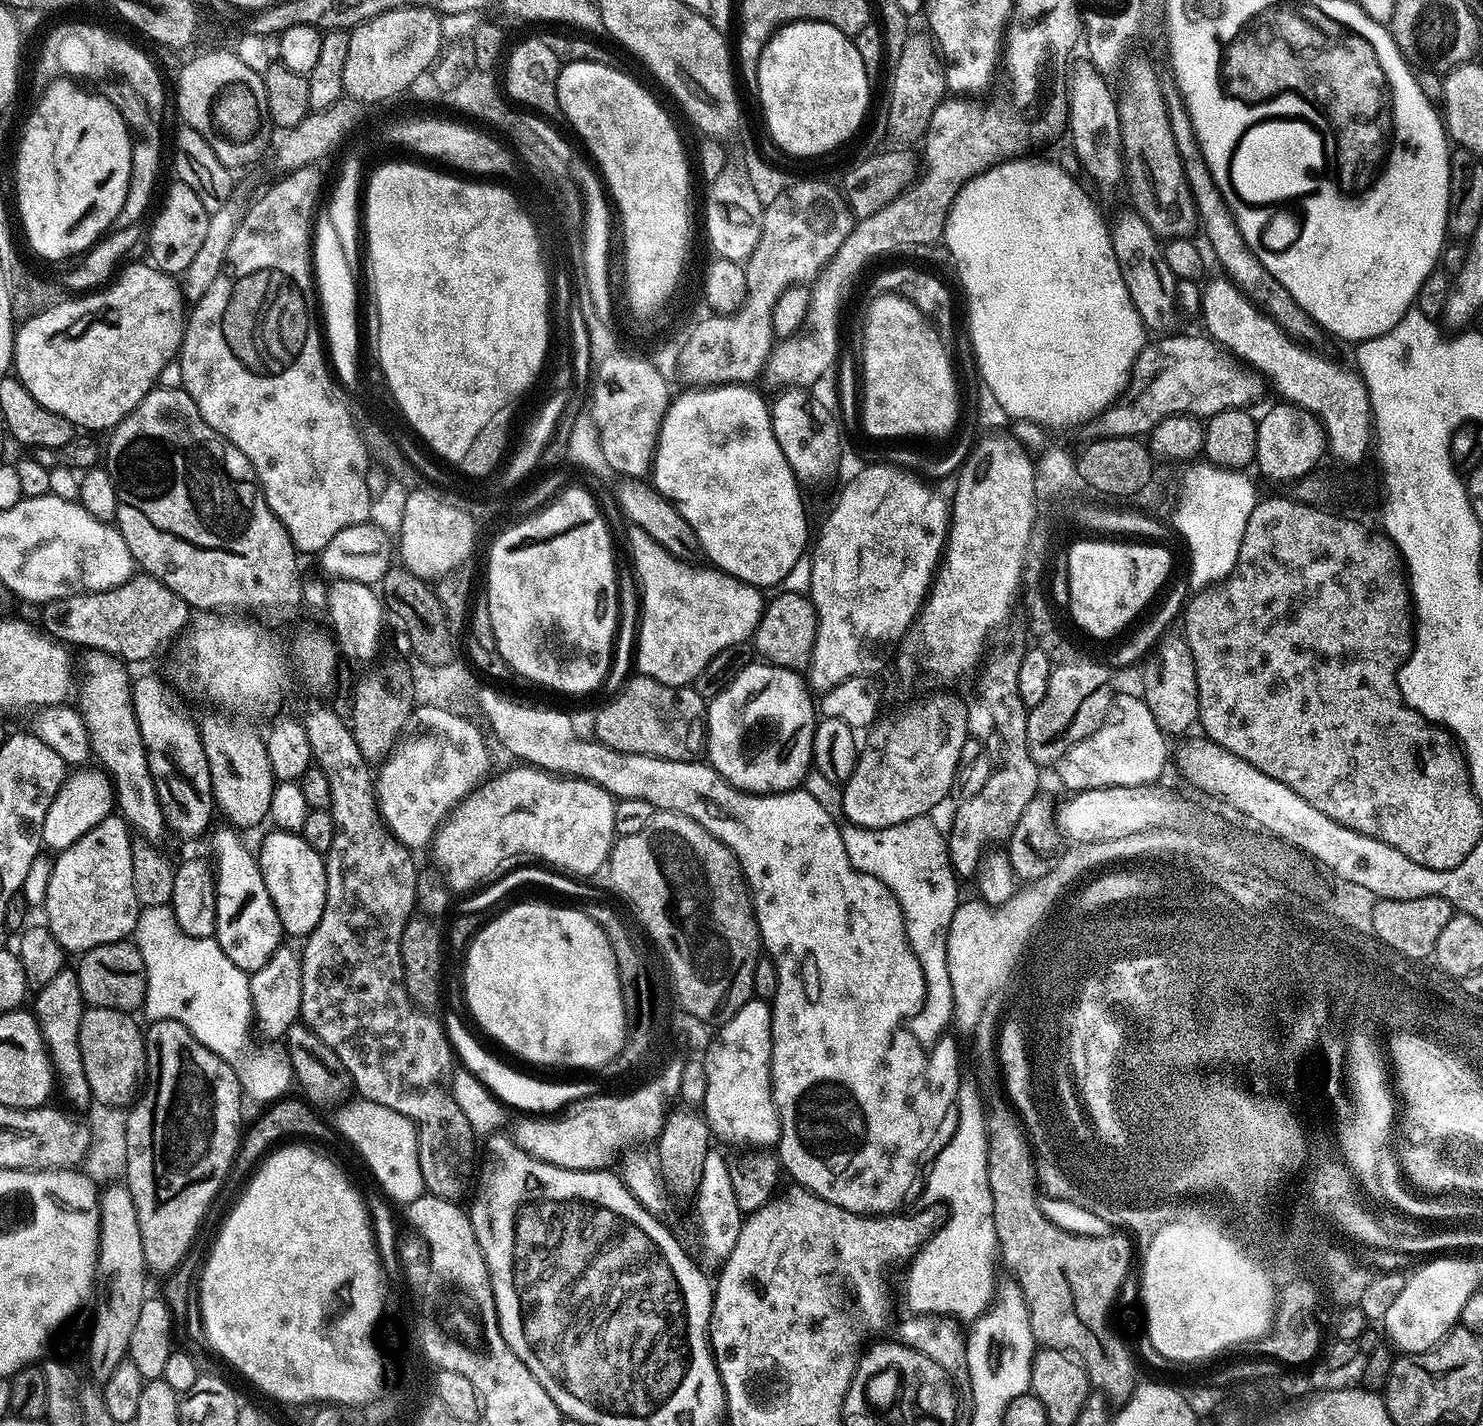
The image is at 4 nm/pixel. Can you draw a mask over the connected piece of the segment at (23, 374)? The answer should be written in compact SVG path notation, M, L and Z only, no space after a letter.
M125 263L119 269L118 275L103 290L97 290L81 295L79 298L64 298L60 304L40 313L37 316L30 317L23 321L15 329L14 339L12 341L12 362L14 365L14 375L20 381L20 385L31 394L46 410L54 410L54 414L62 414L77 429L87 430L92 434L100 434L100 431L111 430L125 420L133 410L146 398L146 394L157 387L156 380L165 375L169 364L173 363L174 357L180 351L180 344L184 340L184 319L185 312L183 304L186 304L182 288L173 277L167 272L159 272L151 263L131 264Z

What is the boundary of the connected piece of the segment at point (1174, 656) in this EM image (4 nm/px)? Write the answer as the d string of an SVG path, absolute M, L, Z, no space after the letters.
M1169 631L1163 634L1153 645L1150 660L1143 661L1143 668L1140 668L1142 676L1142 699L1150 708L1156 724L1160 730L1167 736L1173 734L1184 733L1192 724L1193 726L1199 719L1199 708L1197 700L1197 674L1194 668L1193 654L1190 652L1189 644L1186 638L1181 633Z

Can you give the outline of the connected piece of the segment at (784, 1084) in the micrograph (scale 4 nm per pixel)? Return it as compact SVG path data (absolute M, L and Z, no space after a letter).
M484 688L477 694L476 700L480 703L480 712L488 719L488 724L492 727L492 732L496 735L496 740L509 752L512 756L517 756L517 761L523 762L525 765L533 768L542 768L546 772L553 774L559 774L561 776L570 776L577 780L593 780L598 786L602 786L612 797L617 801L624 799L645 799L646 802L650 802L651 806L655 810L661 812L677 812L678 814L686 814L686 818L694 818L694 822L698 822L706 830L710 830L710 834L714 834L714 838L718 838L724 845L726 845L730 851L734 854L734 858L740 863L740 868L744 872L744 879L749 882L755 882L760 880L757 884L754 884L754 891L751 893L752 906L756 909L756 925L760 931L760 943L763 951L767 955L771 956L772 960L776 963L776 969L778 970L778 990L776 991L776 997L770 1002L772 1009L772 1097L776 1103L776 1109L780 1115L780 1139L778 1141L778 1159L782 1165L783 1171L788 1172L793 1176L795 1183L799 1187L805 1188L808 1192L813 1192L818 1198L822 1198L826 1202L830 1202L834 1206L842 1206L846 1210L857 1214L896 1214L901 1211L900 1208L904 1204L904 1199L907 1198L911 1188L917 1185L917 1180L912 1176L912 1128L914 1128L914 1116L912 1116L912 1044L915 1038L909 1032L909 1029L905 1027L906 1018L912 1017L923 1006L924 995L926 994L926 982L923 980L922 968L919 966L918 958L915 957L914 950L911 949L911 943L907 940L907 926L904 920L904 914L900 909L899 903L896 901L895 894L888 889L883 882L878 878L872 877L870 874L860 873L850 864L846 854L846 846L843 845L843 834L841 825L836 825L836 816L831 812L827 812L822 808L822 804L818 802L817 798L812 798L805 790L793 790L791 792L770 792L767 794L761 794L758 792L743 792L740 788L735 788L733 784L722 779L722 777L716 772L716 769L707 762L701 762L699 759L693 758L690 760L663 760L662 758L654 758L653 756L643 756L642 754L626 754L625 752L619 752L614 750L610 746L600 743L595 738L589 738L589 740L583 740L582 737L576 733L576 724L567 716L564 712L559 712L556 708L535 708L532 704L519 704L516 700L511 700L508 696L503 696L500 692L495 692L492 688Z

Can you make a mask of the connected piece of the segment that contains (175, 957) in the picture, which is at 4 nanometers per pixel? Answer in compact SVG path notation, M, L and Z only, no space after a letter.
M169 905L144 908L136 923L134 943L140 949L146 966L146 998L142 1009L143 1015L148 1015L149 1021L173 1020L182 1022L202 1046L206 1046L218 1058L225 1060L234 1070L240 1083L241 1093L252 1100L257 1100L260 1106L279 1100L289 1095L288 1087L294 1084L292 1063L288 1060L287 1051L276 1048L259 1048L252 1044L252 1026L254 1030L254 1011L252 995L250 994L250 976L243 972L222 950L222 946L213 937L194 938L188 936L176 924L176 919Z

